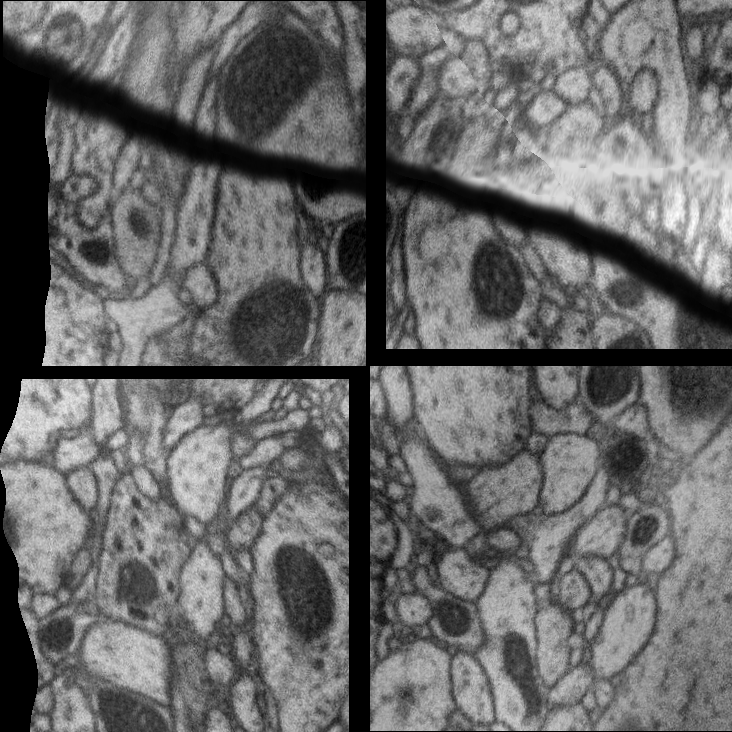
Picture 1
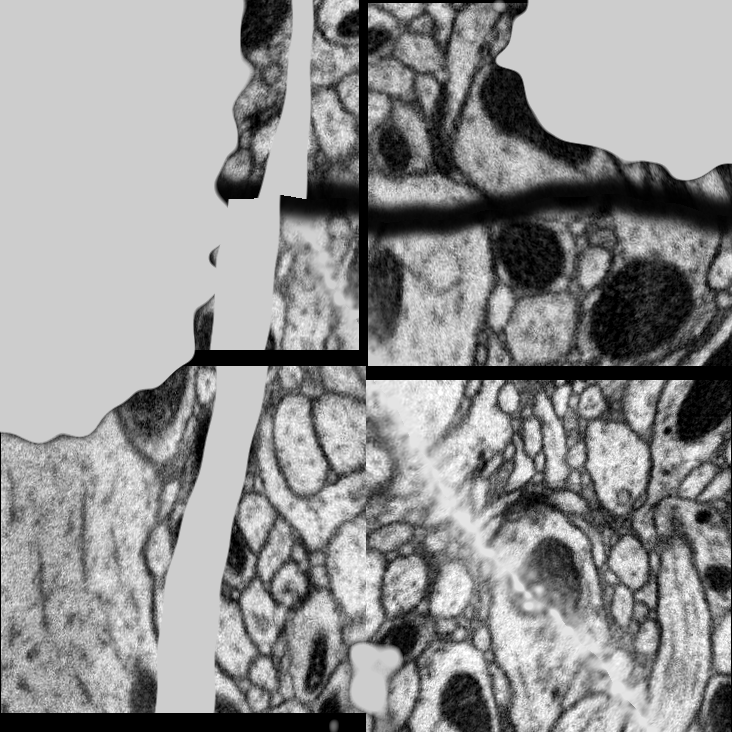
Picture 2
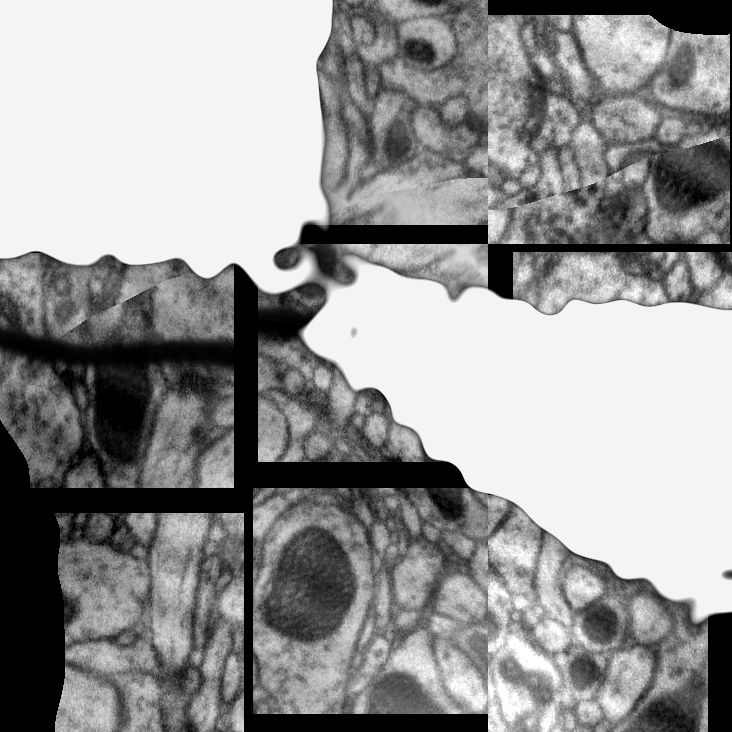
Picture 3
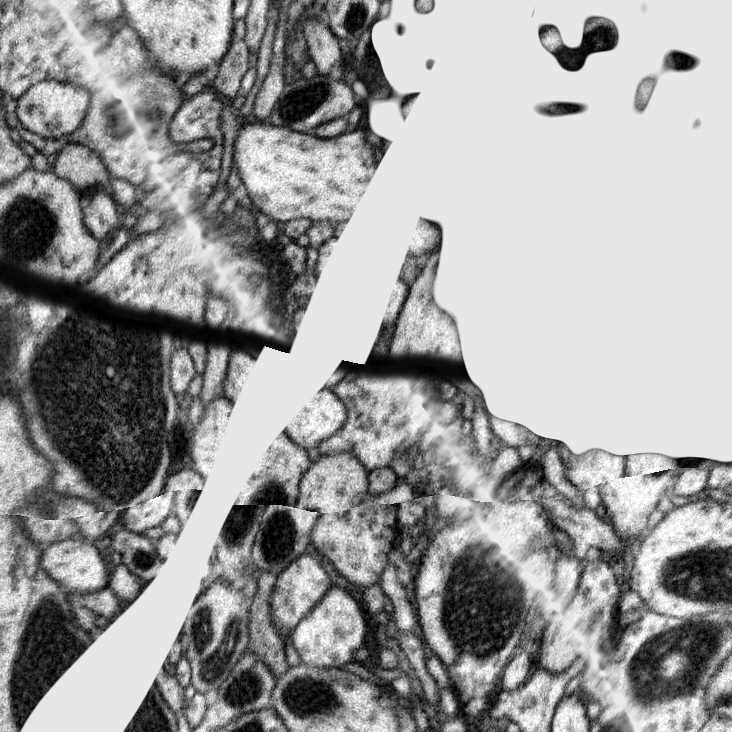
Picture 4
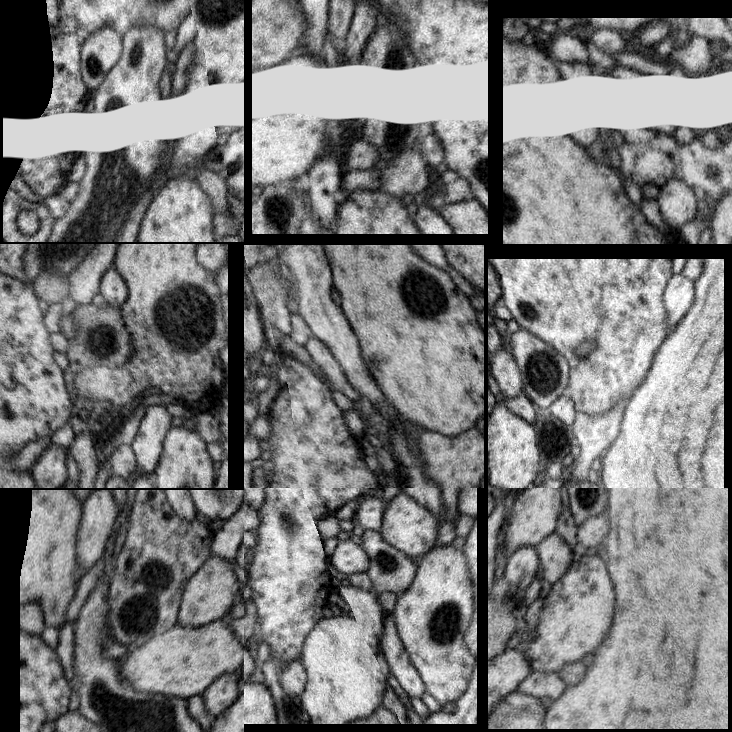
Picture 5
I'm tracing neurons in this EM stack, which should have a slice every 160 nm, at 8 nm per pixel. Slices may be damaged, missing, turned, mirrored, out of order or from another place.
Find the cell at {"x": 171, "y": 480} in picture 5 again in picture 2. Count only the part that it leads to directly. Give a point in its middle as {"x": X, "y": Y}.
{"x": 617, "y": 465}

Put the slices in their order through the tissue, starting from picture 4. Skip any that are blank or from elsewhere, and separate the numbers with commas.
4, 3, 2, 1, 5

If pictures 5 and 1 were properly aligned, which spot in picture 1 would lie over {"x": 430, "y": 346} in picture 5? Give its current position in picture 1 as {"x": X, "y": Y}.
{"x": 478, "y": 385}

